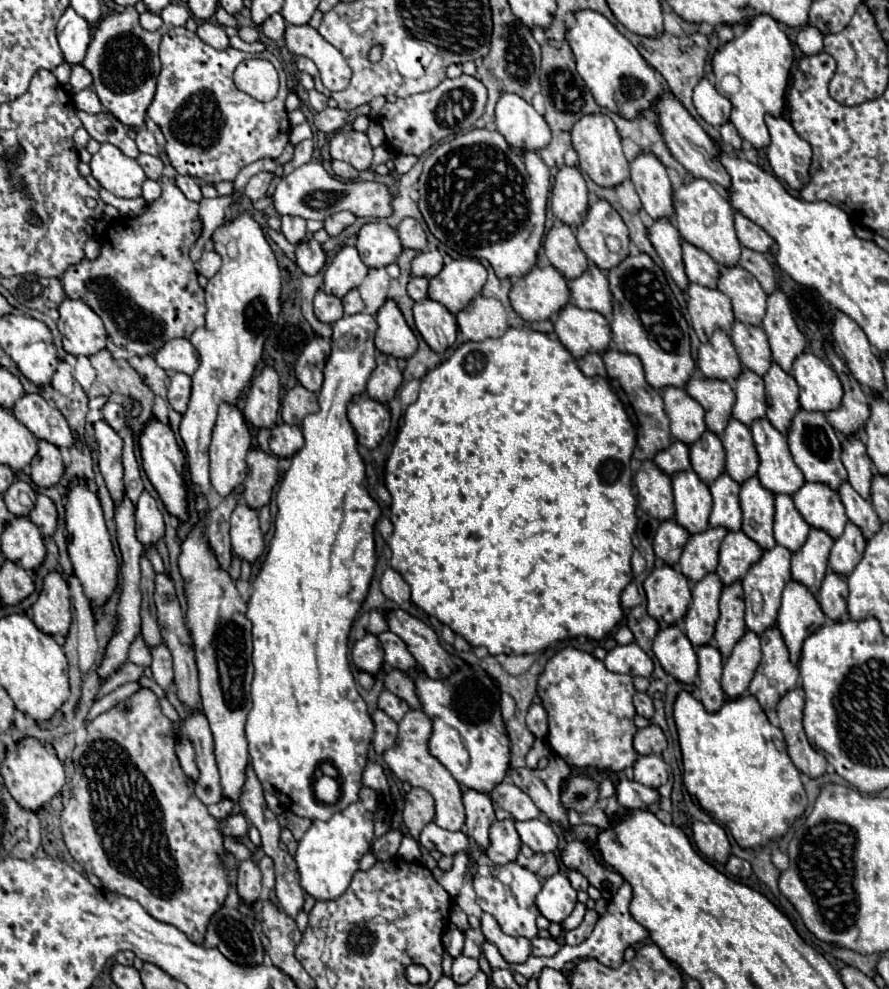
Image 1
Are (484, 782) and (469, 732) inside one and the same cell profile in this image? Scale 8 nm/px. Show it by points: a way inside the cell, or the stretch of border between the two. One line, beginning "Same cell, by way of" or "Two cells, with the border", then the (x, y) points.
Same cell, by way of (477, 757)

